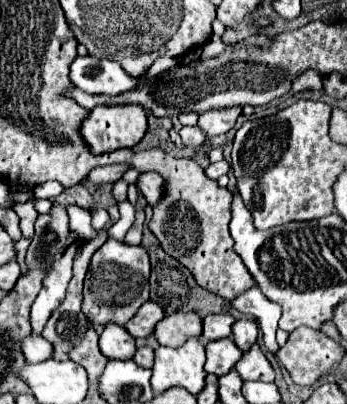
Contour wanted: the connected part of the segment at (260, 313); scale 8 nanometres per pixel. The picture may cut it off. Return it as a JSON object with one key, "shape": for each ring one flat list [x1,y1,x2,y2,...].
{"shape":[[253,286,249,292,243,292,241,296,237,296,231,304,239,312,257,318,261,332,263,332,263,342,265,342,267,350,275,354,279,350,275,332,277,332,277,322,281,318,281,306,277,302,271,302,267,296,263,296,263,292,257,286]]}

